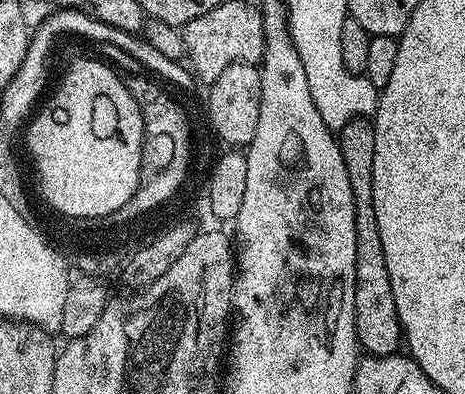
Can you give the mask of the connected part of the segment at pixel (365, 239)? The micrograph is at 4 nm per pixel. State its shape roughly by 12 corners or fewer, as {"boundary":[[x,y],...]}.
{"boundary":[[370,118],[337,135],[356,208],[358,345],[377,359],[404,342],[372,196]]}

